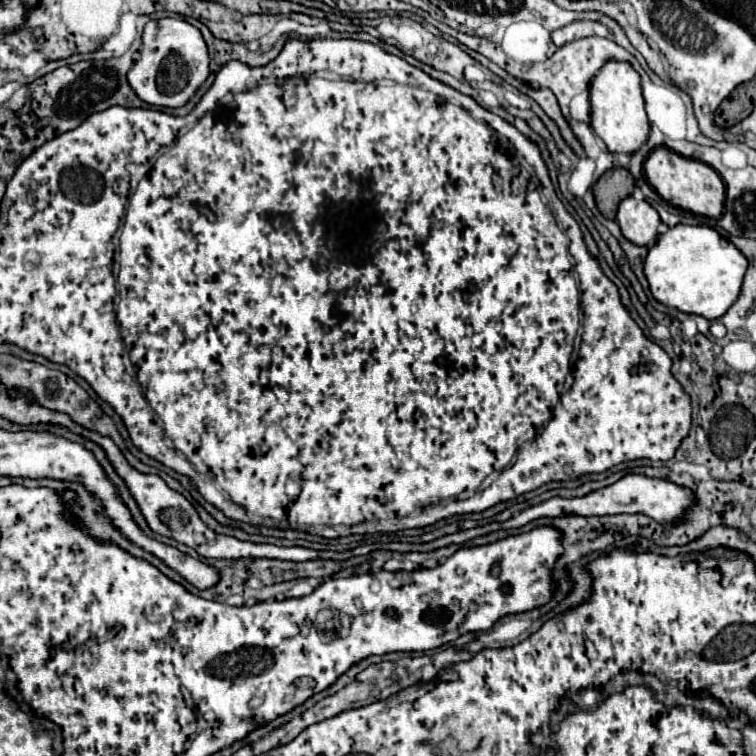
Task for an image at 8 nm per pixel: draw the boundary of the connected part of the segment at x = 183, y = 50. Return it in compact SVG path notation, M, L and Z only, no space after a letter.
M160 18L150 20L144 28L144 46L140 60L128 72L128 82L140 100L152 106L178 108L184 106L198 86L208 78L208 48L200 30L186 20Z

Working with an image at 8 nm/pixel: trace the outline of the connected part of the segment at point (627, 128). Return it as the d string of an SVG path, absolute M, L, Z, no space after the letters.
M610 60L604 64L604 68L594 76L590 84L590 118L592 118L592 130L596 136L600 136L606 144L606 148L614 154L634 154L638 152L646 140L648 140L648 118L644 112L644 98L640 88L640 76L634 72L634 68L626 62Z

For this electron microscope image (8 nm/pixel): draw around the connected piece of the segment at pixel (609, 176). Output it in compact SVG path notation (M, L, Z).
M612 168L600 176L600 180L594 184L594 200L598 210L604 218L614 220L618 204L628 198L634 190L634 178L624 168Z

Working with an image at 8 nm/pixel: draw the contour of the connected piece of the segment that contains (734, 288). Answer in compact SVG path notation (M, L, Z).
M678 224L670 228L666 234L660 234L644 260L644 274L648 278L650 292L660 304L666 304L686 314L698 314L708 320L718 320L736 302L746 268L748 268L748 260L740 250L734 248L730 240L720 236L714 228L688 226L688 224Z

